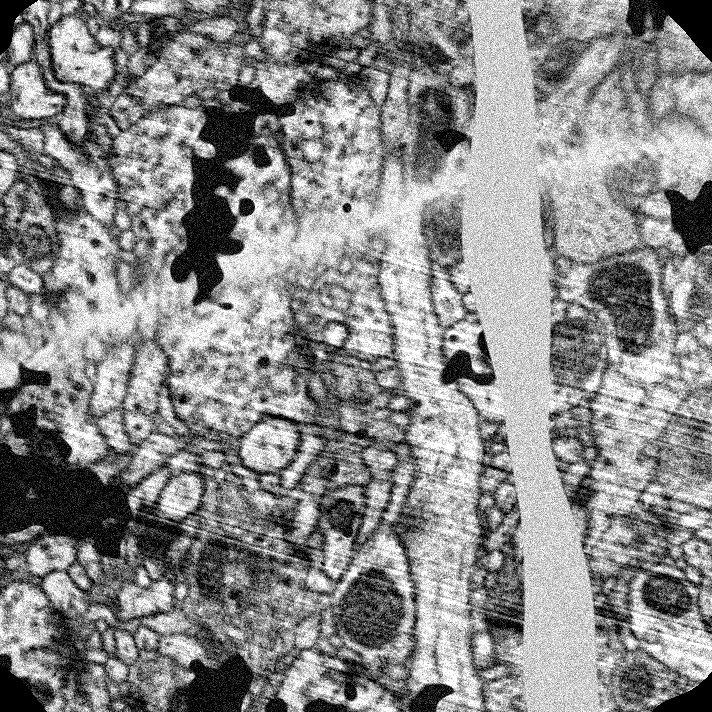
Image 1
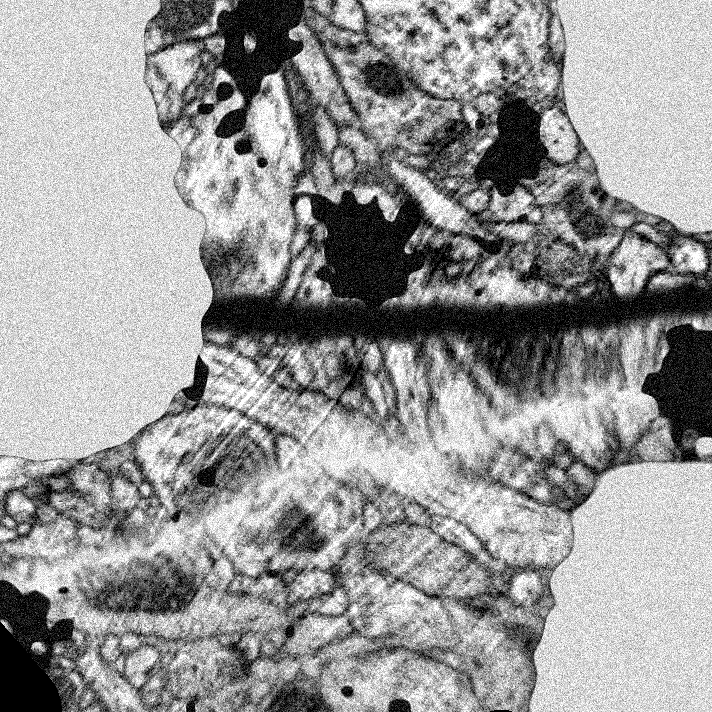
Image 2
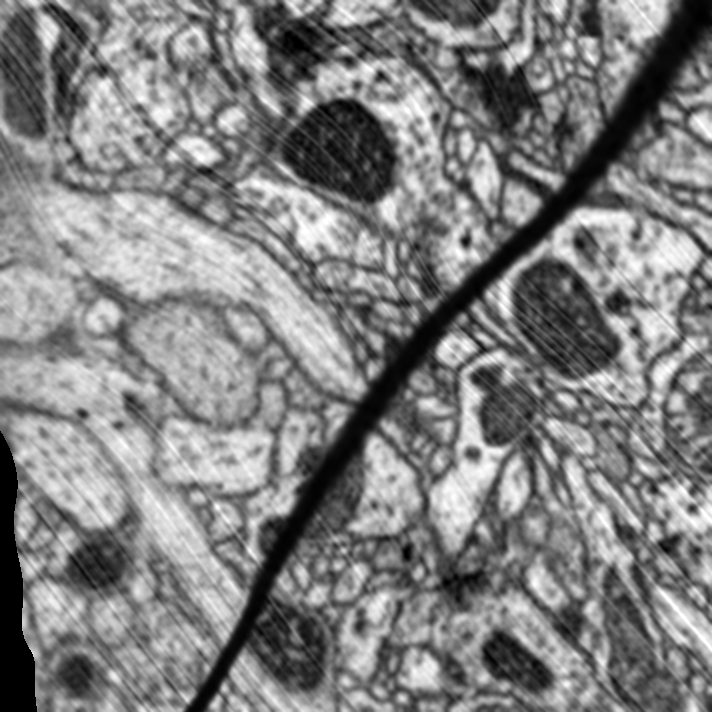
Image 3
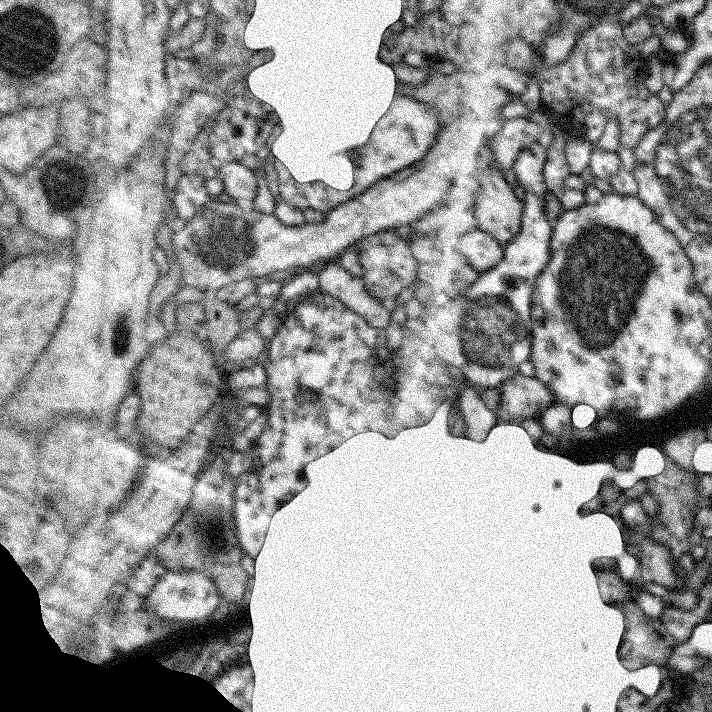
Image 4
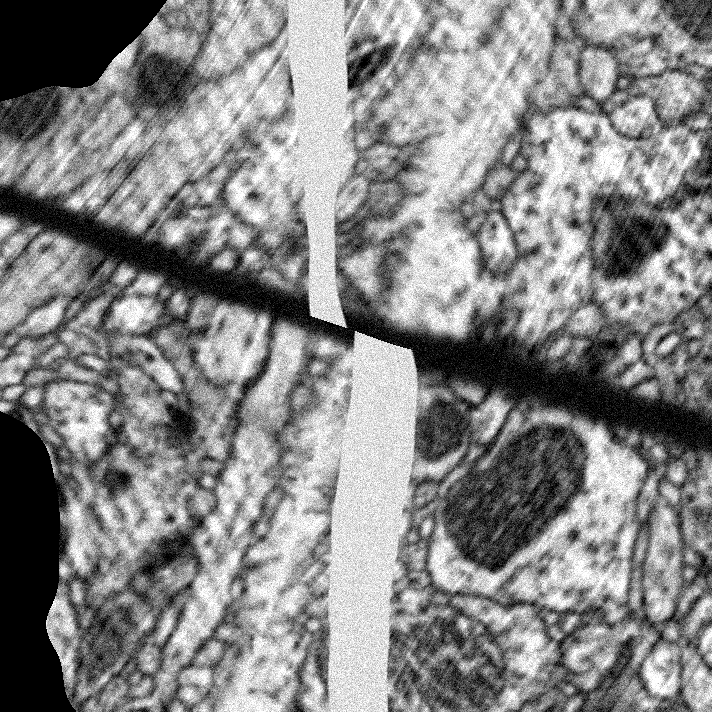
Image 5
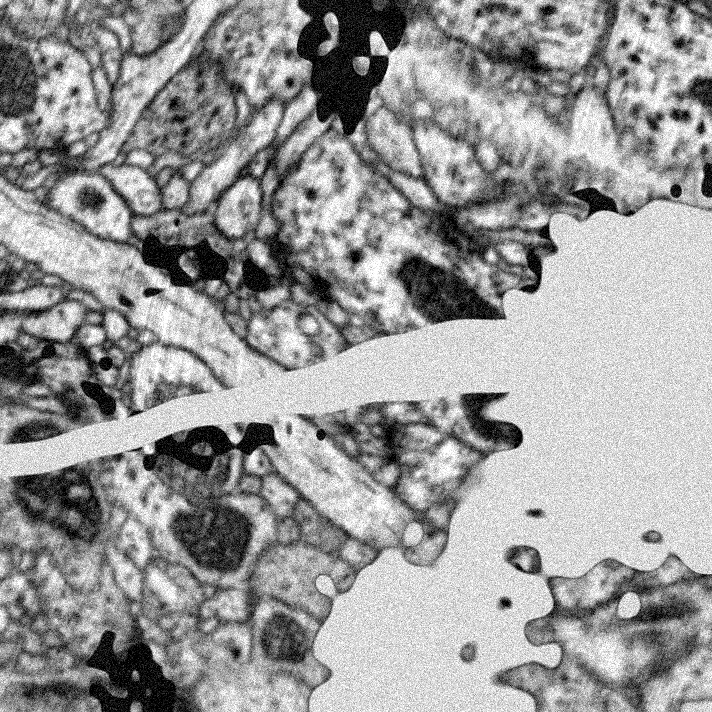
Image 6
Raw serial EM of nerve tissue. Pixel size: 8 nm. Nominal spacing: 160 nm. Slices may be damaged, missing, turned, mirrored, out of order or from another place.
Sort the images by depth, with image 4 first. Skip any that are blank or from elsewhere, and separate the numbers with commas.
4, 5, 3, 2, 6, 1

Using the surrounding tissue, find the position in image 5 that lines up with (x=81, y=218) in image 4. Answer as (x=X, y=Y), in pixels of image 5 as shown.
(x=208, y=78)

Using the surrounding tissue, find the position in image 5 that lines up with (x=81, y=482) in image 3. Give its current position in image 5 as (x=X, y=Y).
(x=224, y=42)

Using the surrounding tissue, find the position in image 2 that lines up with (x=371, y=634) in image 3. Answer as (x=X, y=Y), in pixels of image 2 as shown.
(x=72, y=519)

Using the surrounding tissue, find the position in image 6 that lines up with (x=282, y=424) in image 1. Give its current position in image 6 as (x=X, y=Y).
(x=247, y=213)

